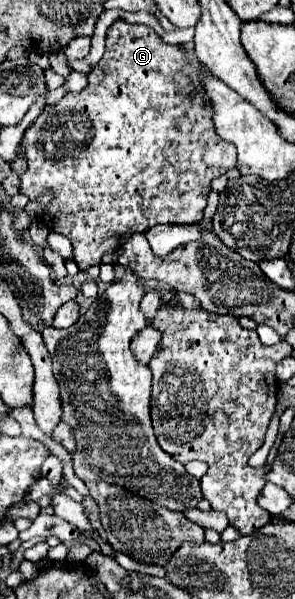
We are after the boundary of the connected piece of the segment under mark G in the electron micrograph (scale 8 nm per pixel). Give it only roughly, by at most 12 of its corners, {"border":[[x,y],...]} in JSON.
{"border":[[116,21],[26,129],[80,271],[236,167],[196,57]]}

